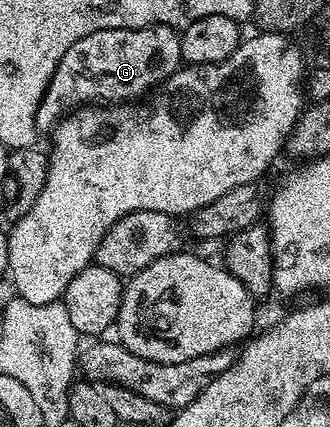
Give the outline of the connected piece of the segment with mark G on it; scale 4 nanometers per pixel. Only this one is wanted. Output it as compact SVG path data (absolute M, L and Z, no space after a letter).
M150 25L148 29L104 29L83 35L59 59L55 75L37 108L37 128L51 131L61 118L82 105L108 107L133 103L136 97L156 90L162 81L182 68L181 34L169 25Z

